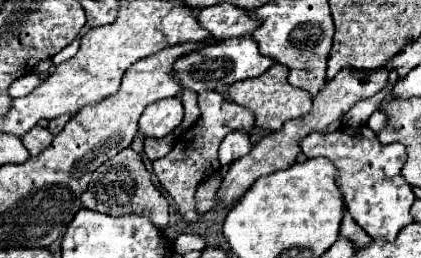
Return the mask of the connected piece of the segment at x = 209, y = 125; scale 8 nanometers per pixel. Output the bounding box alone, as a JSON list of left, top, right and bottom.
[153,92,255,224]

